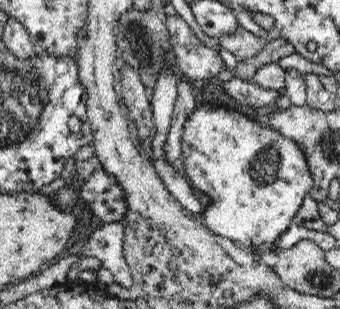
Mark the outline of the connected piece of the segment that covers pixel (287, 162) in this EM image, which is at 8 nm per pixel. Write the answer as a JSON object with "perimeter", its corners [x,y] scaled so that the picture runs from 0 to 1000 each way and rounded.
{"perimeter":[[[591,343],[556,372],[535,434],[538,553],[559,576],[562,599],[618,641],[594,722],[662,770],[721,796],[750,819],[812,809],[826,761],[862,725],[903,621],[921,608],[921,573],[903,540],[885,476],[856,450],[774,408],[709,362]]]}

